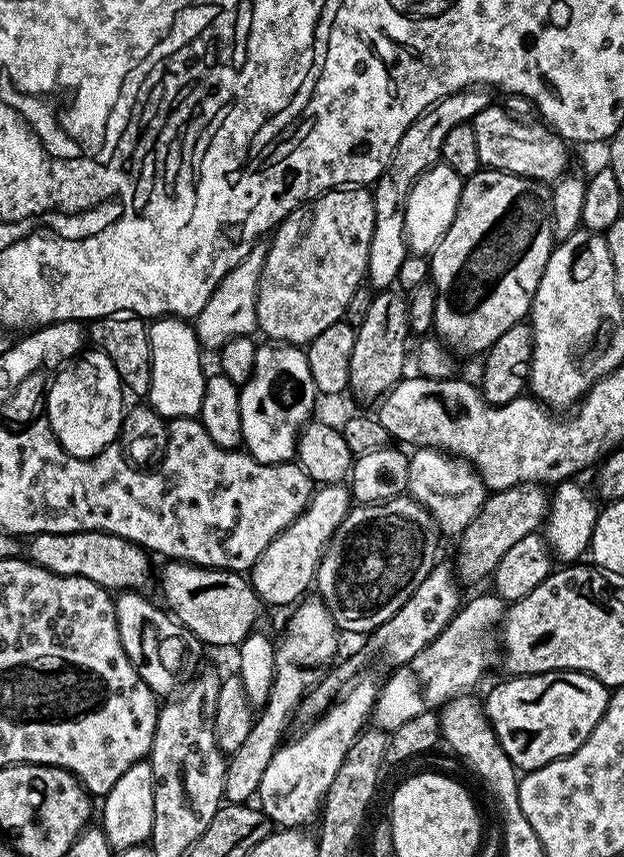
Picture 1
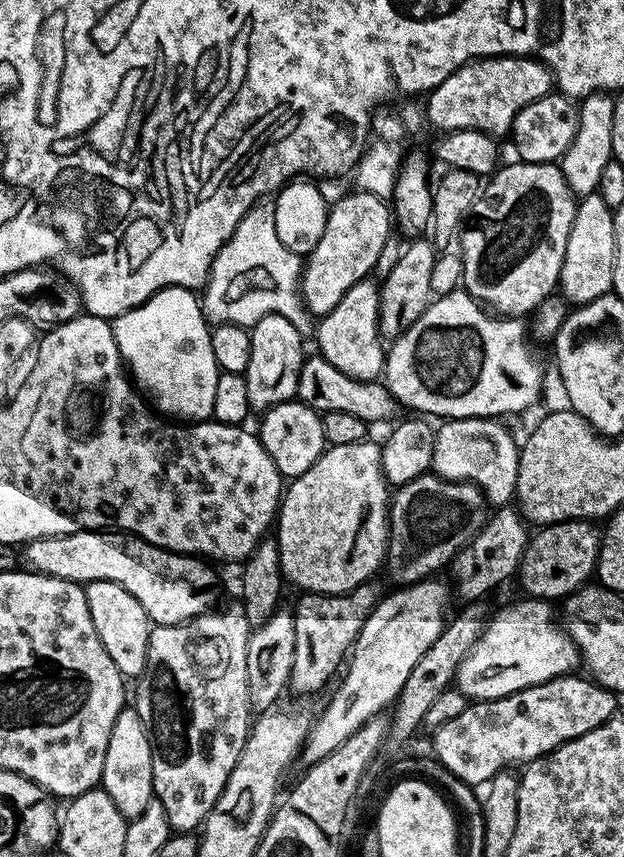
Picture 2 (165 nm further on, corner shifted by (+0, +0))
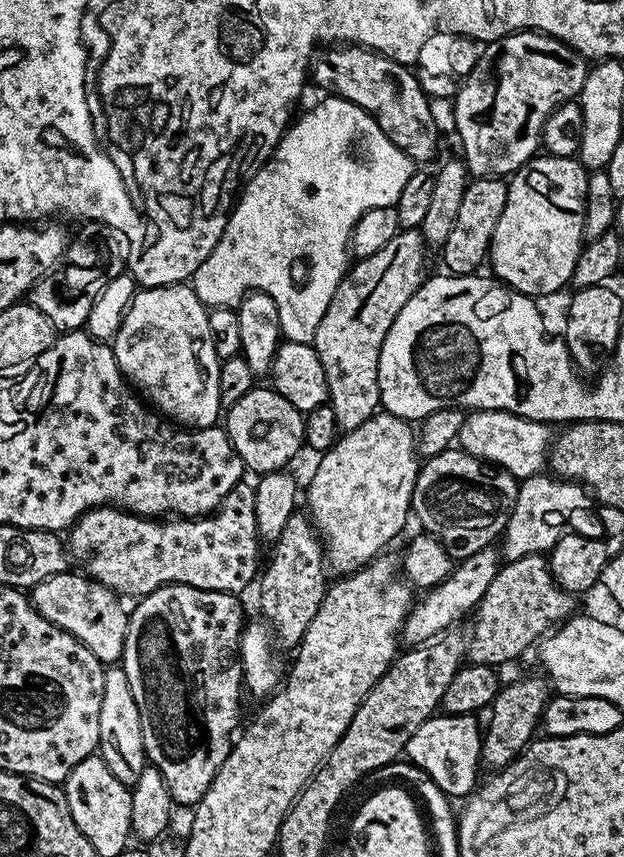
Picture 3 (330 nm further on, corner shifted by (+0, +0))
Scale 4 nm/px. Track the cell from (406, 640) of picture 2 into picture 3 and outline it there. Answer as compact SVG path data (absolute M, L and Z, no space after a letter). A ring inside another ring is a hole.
M489 546L472 552L465 560L459 561L455 566L456 573L445 578L441 584L436 584L424 596L424 601L413 603L408 609L408 617L404 620L402 640L405 645L419 646L435 641L441 634L447 633L448 628L455 620L471 613L486 594L486 586L494 582L496 571L502 566L502 556L495 547Z

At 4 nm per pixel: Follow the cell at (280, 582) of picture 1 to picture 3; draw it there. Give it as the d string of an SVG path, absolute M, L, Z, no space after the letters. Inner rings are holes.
M380 410L362 426L343 433L336 445L319 457L320 465L308 484L307 515L316 525L317 533L326 541L324 554L326 564L336 574L351 574L371 564L381 555L380 551L399 534L404 523L410 520L412 491L416 485L416 473L421 461L416 450L414 428L407 420Z

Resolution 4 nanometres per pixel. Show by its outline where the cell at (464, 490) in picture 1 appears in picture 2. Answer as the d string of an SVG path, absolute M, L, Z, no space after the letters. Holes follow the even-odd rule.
M471 416L465 420L454 420L451 423L444 422L436 428L434 438L434 452L432 454L431 471L442 480L453 479L452 468L460 468L464 464L463 479L467 483L476 485L484 494L485 501L492 506L504 506L513 499L516 493L516 479L518 478L518 458L520 450L518 440L515 440L501 421L496 418L488 418L483 421L484 437L479 436L481 417ZM452 427L452 428L451 428ZM469 432L469 436L468 436ZM452 436L456 441L452 444ZM468 436L468 441L462 441ZM480 440L480 448L476 448L476 443ZM453 448L453 452L452 452ZM465 448L465 452L463 452Z

